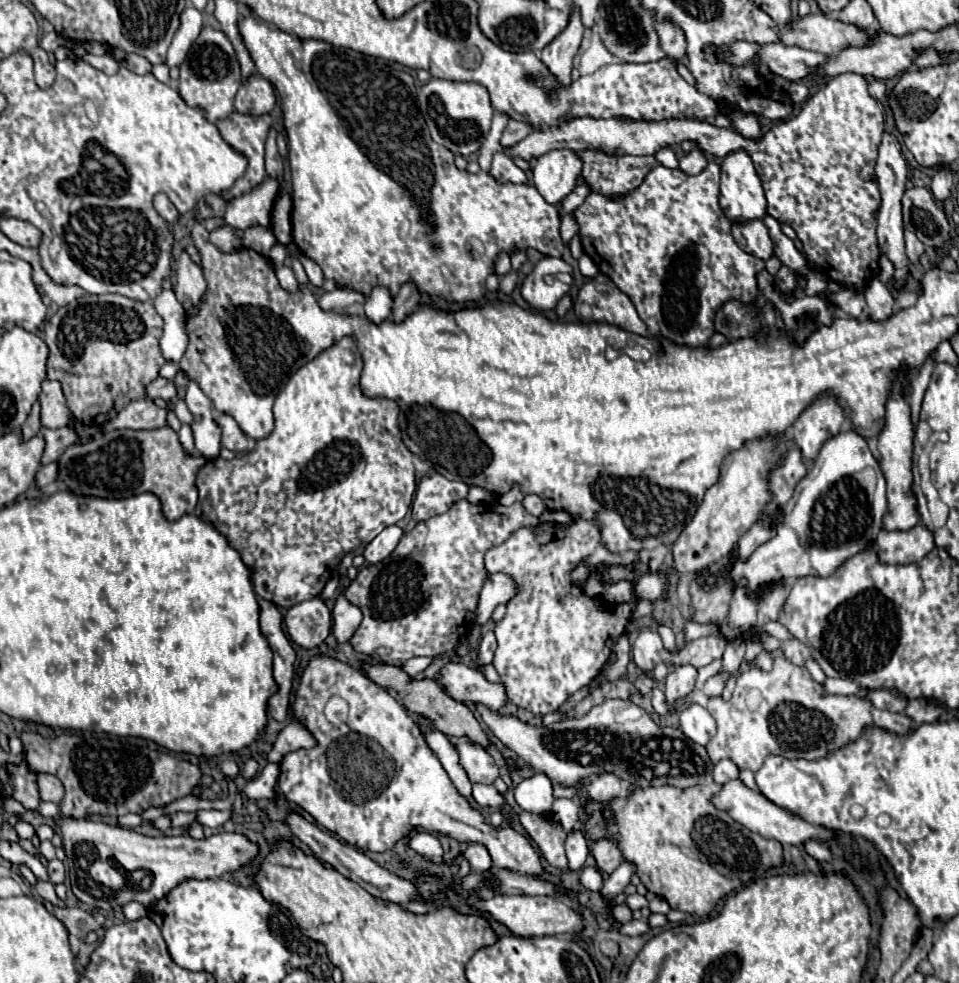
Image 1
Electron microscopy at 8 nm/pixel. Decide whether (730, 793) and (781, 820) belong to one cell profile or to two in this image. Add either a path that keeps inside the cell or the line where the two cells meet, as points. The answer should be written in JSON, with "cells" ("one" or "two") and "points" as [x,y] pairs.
{"cells":"one","points":[[755,804]]}

